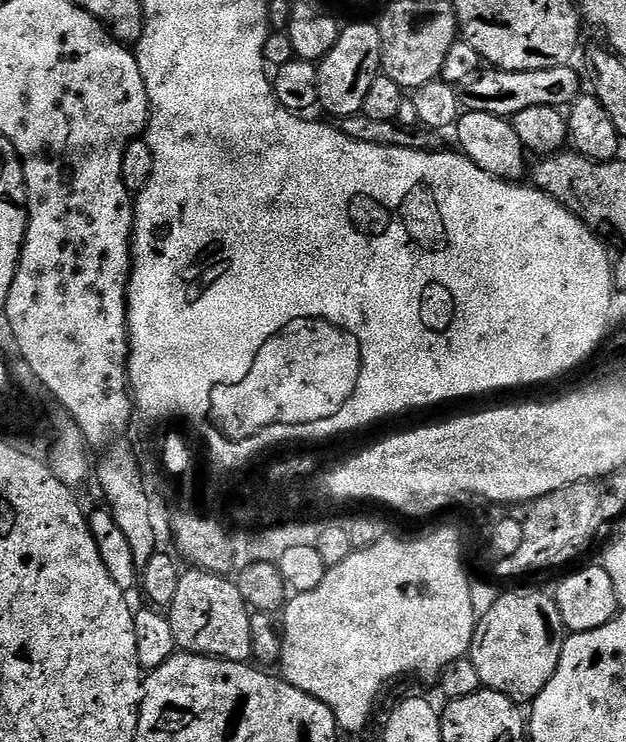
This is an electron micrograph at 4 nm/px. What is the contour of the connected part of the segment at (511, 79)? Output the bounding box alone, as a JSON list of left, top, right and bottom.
[458,66,582,118]

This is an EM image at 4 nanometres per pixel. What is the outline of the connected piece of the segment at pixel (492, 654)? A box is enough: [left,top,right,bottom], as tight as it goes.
[470,588,565,706]

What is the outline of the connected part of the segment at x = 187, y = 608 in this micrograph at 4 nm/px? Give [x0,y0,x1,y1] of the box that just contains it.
[166,570,252,660]

